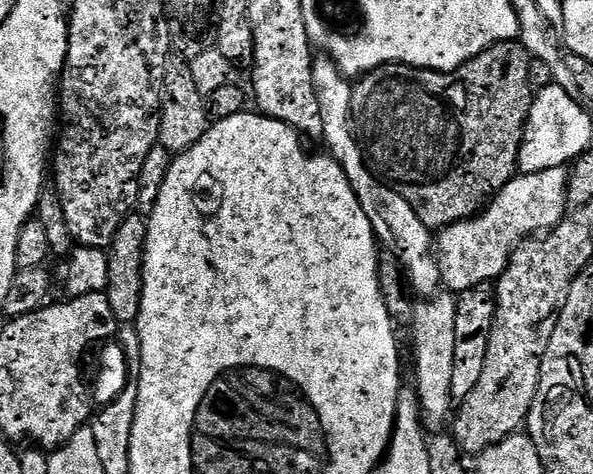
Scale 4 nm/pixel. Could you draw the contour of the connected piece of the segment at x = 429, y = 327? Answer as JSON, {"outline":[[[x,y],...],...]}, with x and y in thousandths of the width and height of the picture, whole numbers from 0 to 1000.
{"outline":[[[739,620],[715,641],[710,681],[700,715],[700,757],[703,762],[703,808],[707,846],[713,867],[710,892],[715,911],[728,922],[745,920],[764,844],[761,838],[764,770],[767,749],[767,677],[771,660],[771,631],[766,620]]]}

